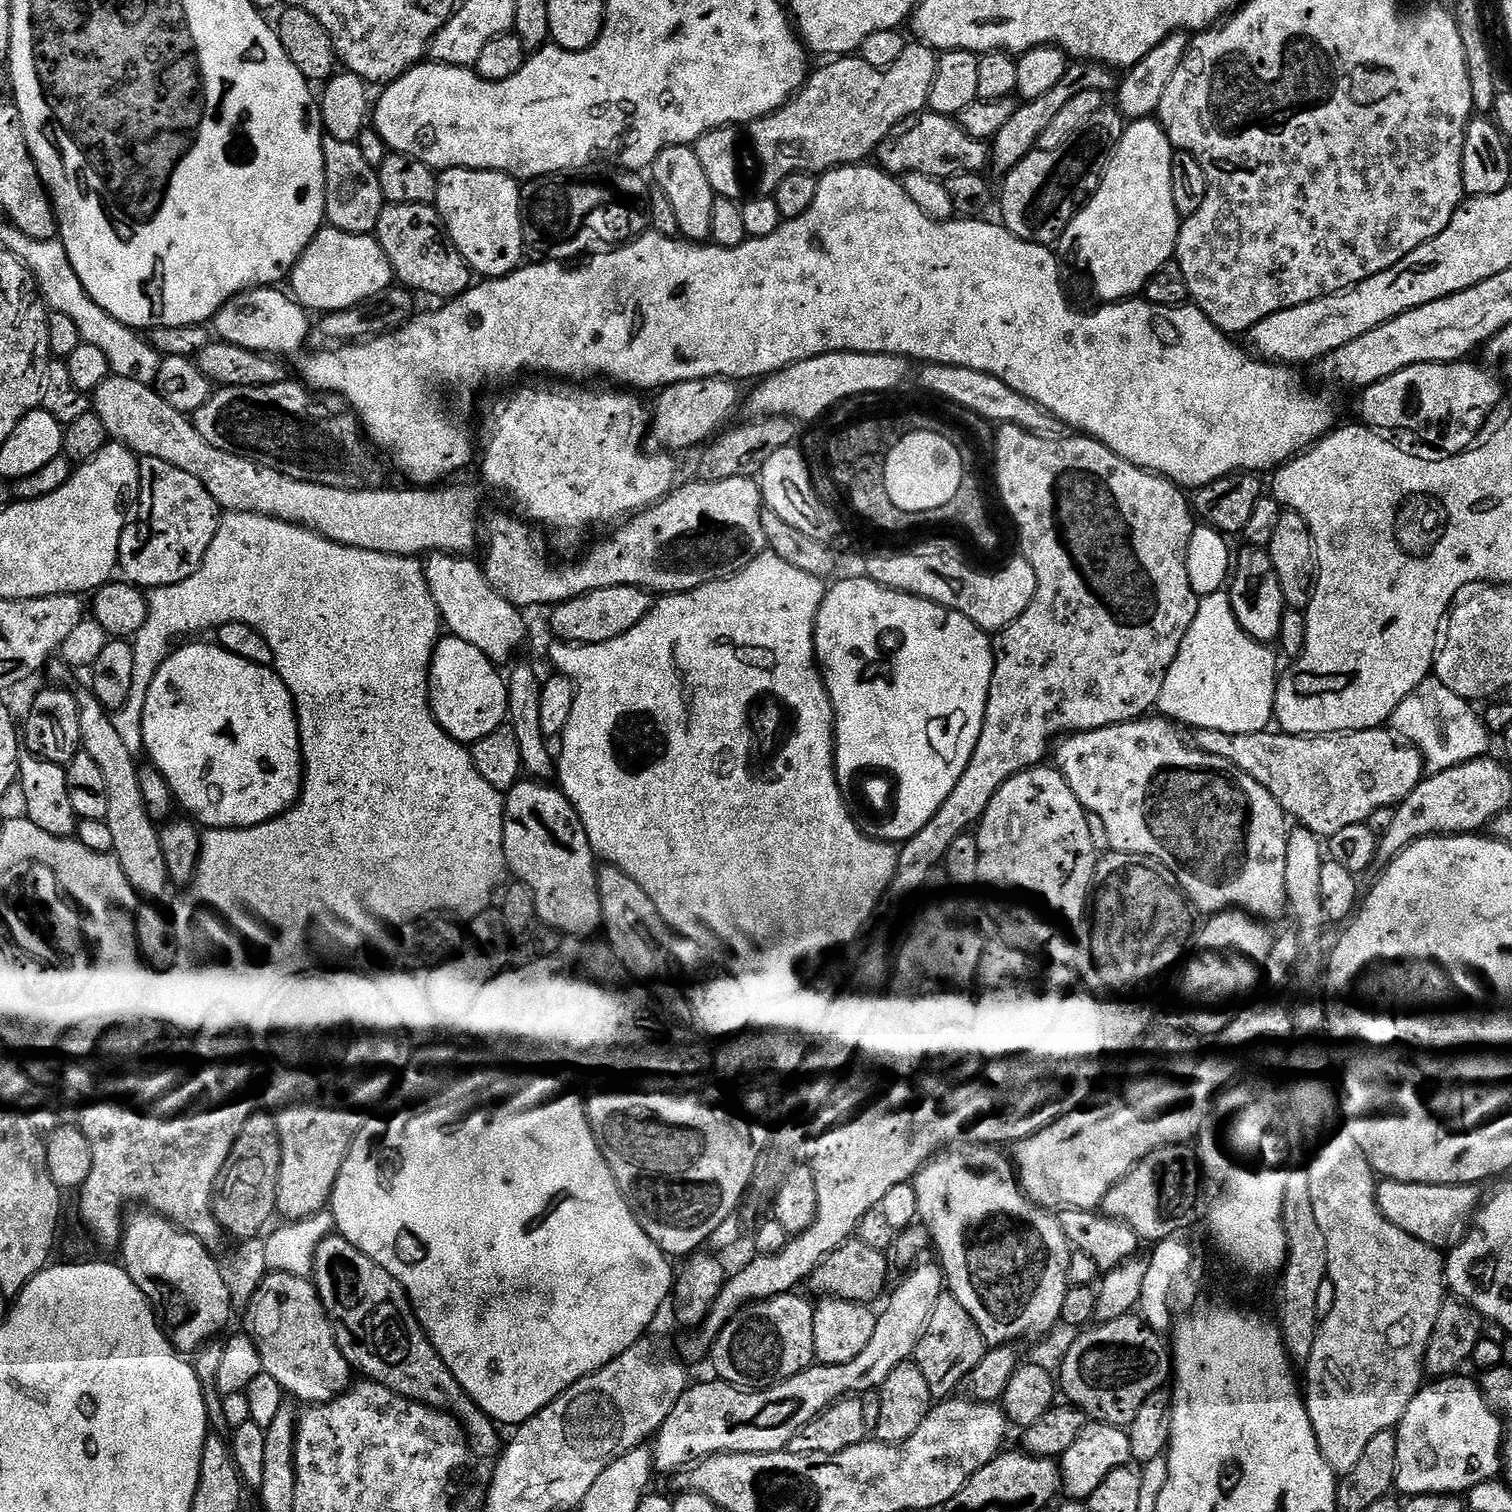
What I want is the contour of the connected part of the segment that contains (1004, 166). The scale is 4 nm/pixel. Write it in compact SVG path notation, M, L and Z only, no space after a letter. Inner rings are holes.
M1091 62L1069 63L1066 74L1062 74L1062 79L1051 88L1049 93L1021 103L1015 114L1010 117L1010 122L1006 122L1006 126L1002 126L1002 130L998 130L995 140L990 144L991 171L996 171L997 177L1003 178L1014 170L1014 166L1018 166L1018 162L1022 162L1022 158L1037 151L1042 131L1050 126L1051 120L1062 110L1063 106L1066 106L1067 102L1070 102L1070 98L1087 92L1112 94L1115 93L1117 87L1118 76L1113 69Z

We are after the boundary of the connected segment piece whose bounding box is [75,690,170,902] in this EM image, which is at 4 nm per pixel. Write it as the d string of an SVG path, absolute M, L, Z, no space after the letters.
M77 691L75 698L81 749L90 754L94 762L98 762L98 767L102 769L102 779L106 782L107 805L103 823L108 827L108 836L112 839L111 855L116 857L122 866L122 874L126 874L130 886L137 894L149 901L160 902L170 889L168 867L162 854L160 828L142 798L140 768L132 757L132 748L116 729L115 722L108 717L111 716L109 709L104 708L91 691Z

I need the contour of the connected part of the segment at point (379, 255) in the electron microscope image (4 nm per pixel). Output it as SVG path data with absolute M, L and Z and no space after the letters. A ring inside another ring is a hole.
M331 226L321 228L292 267L291 295L309 313L341 312L365 304L393 287L392 267L375 235L359 236Z

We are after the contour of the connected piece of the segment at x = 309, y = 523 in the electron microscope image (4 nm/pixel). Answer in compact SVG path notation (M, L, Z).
M109 375L108 379L102 382L102 386L98 386L94 393L94 410L98 414L98 418L102 418L109 437L113 441L128 445L137 457L153 456L154 458L162 458L162 462L170 462L170 466L178 466L178 470L186 470L186 474L190 474L194 478L198 478L198 482L202 482L202 486L206 486L206 490L210 490L210 494L214 498L214 502L218 502L221 509L225 513L230 512L253 512L259 516L274 516L278 520L286 520L294 524L303 524L317 532L327 540L334 540L339 544L345 544L351 548L361 548L362 550L374 550L384 554L394 554L395 556L411 556L419 557L419 552L423 554L431 554L433 552L442 552L445 554L468 554L472 547L476 544L476 528L478 532L478 517L480 512L480 500L476 497L476 492L472 488L444 488L448 486L407 486L408 488L388 488L389 486L381 486L378 488L335 488L334 486L322 486L321 484L311 484L305 480L295 480L286 474L282 474L278 470L274 470L265 464L259 464L256 460L251 460L245 456L238 454L230 454L226 450L218 450L218 446L210 446L210 442L206 442L206 438L202 438L202 434L198 434L195 423L185 413L174 410L174 406L170 406L170 402L166 402L160 395L156 393L155 387L142 382L130 382L130 378L122 378L121 376Z

